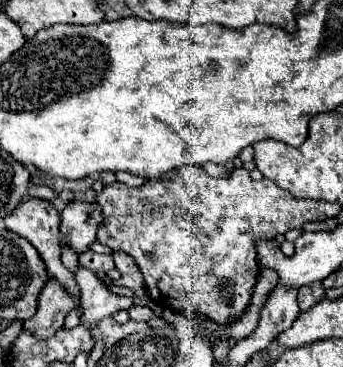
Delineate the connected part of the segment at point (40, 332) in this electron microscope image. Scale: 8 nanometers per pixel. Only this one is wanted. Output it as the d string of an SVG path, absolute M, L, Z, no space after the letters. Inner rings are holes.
M50 279L40 293L36 315L24 321L24 329L38 339L48 339L62 329L66 315L76 307L78 301L70 299L58 281Z

